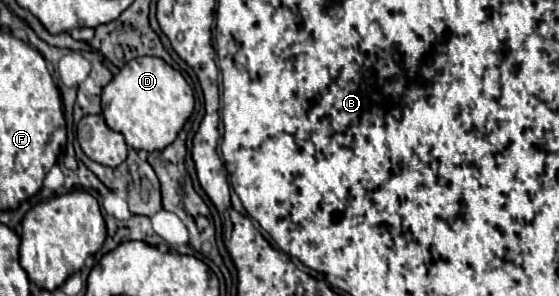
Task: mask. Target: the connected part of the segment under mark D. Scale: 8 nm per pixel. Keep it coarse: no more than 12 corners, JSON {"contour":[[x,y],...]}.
{"contour":[[161,58],[129,60],[103,88],[105,122],[129,148],[163,150],[193,90]]}

